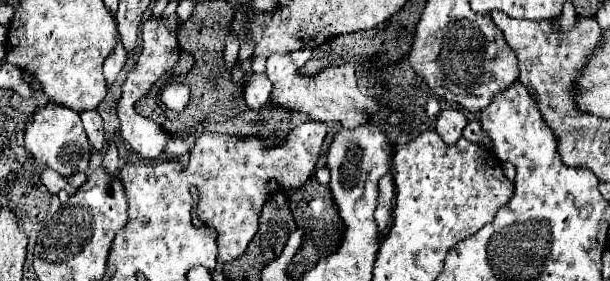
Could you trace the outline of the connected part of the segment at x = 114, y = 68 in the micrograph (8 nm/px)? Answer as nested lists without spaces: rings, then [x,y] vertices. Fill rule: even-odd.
[[[121,43],[113,51],[113,55],[109,55],[105,59],[105,65],[103,65],[103,73],[105,73],[105,81],[107,81],[107,87],[113,85],[113,81],[117,79],[117,75],[121,73],[121,69],[125,67],[125,50]]]

